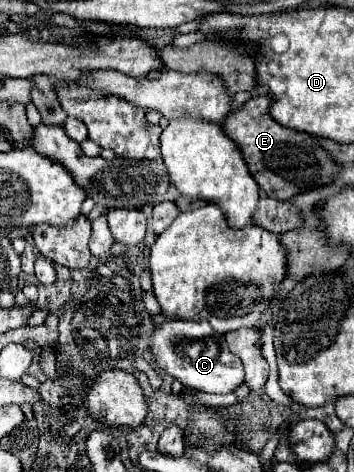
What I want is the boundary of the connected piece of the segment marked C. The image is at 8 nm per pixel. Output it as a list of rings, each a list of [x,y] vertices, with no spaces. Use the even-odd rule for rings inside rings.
[[[166,320],[154,324],[150,334],[150,354],[160,372],[172,380],[180,380],[184,388],[226,394],[244,382],[242,362],[230,352],[224,334],[214,332],[206,320]]]

